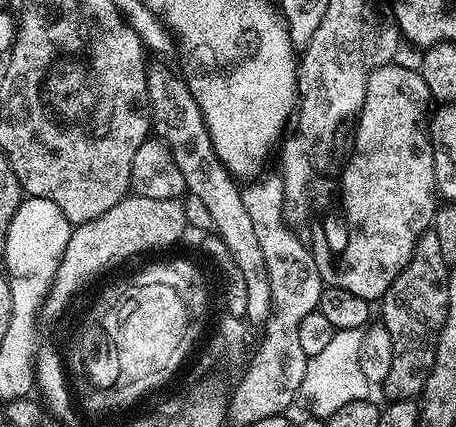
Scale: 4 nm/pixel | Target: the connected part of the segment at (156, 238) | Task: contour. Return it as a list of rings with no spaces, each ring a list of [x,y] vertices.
[[[138,194],[126,196],[115,204],[115,208],[107,208],[103,216],[95,216],[95,220],[73,226],[61,260],[77,260],[77,264],[83,264],[83,260],[95,260],[95,268],[105,272],[109,270],[108,266],[124,258],[133,258],[144,250],[173,246],[187,231],[184,208],[184,201],[175,198],[155,200]]]

